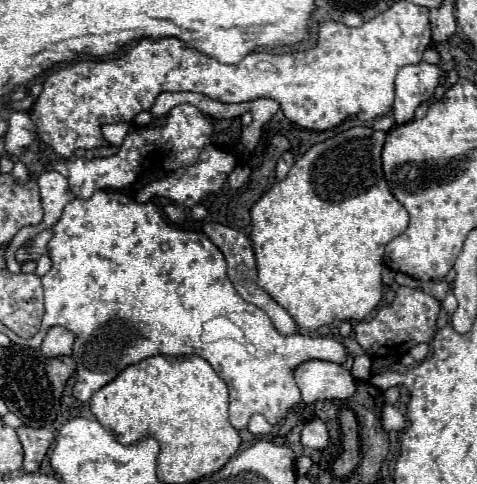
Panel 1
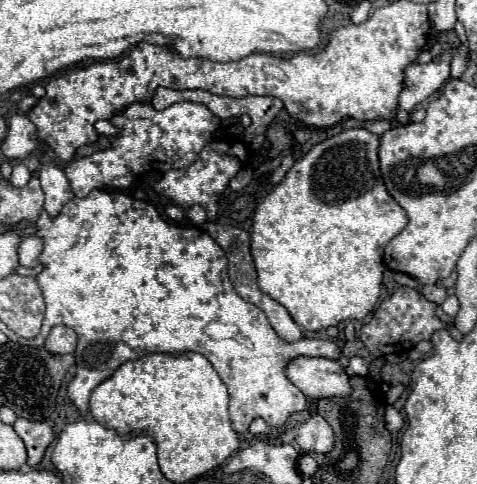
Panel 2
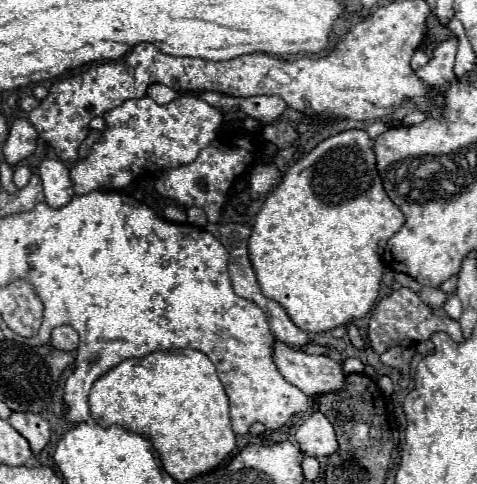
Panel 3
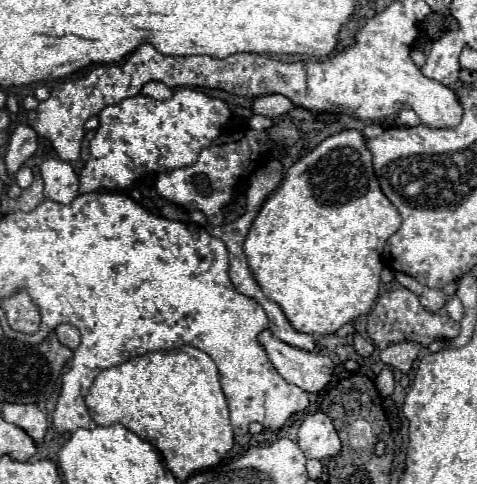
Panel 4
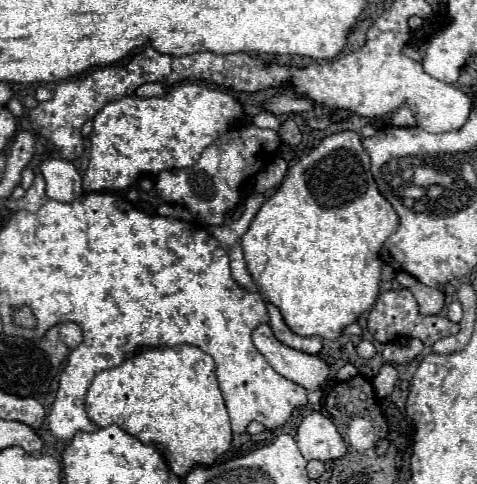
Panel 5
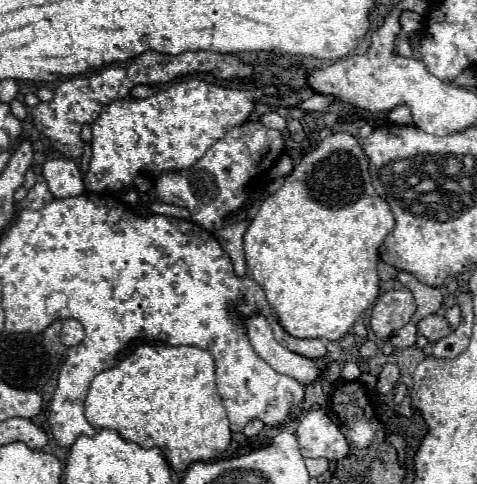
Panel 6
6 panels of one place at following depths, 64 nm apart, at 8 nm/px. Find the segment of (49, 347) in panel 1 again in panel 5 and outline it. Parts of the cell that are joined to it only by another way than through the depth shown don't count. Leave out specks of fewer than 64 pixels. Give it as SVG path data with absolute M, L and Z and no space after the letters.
M62 322L60 324L60 340L72 350L82 342L82 330L74 322Z

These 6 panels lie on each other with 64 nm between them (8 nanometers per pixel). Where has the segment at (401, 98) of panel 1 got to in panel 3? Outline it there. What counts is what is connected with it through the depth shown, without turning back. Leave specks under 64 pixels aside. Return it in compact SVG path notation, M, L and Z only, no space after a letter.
M456 37L444 41L434 50L430 62L426 66L418 68L416 74L424 82L428 82L430 86L436 86L436 88L442 88L446 84L452 84L456 80L456 74L453 68L457 49L458 39Z

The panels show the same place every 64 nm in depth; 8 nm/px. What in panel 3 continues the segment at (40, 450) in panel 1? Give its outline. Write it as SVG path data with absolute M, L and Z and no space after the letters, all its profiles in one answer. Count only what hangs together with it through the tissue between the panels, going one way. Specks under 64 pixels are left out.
M12 412L8 422L30 442L30 448L34 454L38 454L50 440L50 424L40 414Z

